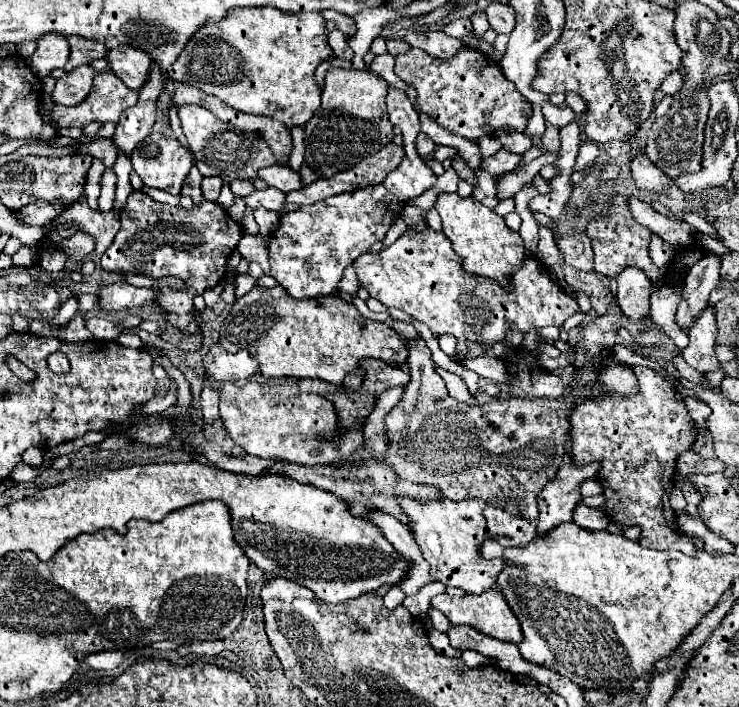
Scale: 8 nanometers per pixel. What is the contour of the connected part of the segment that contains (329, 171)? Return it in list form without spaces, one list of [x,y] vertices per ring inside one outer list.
[[[331,67],[325,77],[321,107],[307,121],[305,163],[317,171],[319,177],[331,177],[339,171],[351,169],[357,161],[371,157],[381,147],[393,141],[393,123],[387,115],[387,81],[371,69],[341,69]]]

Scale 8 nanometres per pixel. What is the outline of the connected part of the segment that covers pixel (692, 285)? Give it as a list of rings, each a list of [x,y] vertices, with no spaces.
[[[707,253],[701,261],[697,261],[685,275],[685,285],[683,285],[683,297],[677,309],[677,325],[681,329],[689,329],[697,317],[697,313],[701,313],[701,309],[705,309],[705,303],[709,301],[711,291],[719,285],[721,275],[721,257],[717,253]]]

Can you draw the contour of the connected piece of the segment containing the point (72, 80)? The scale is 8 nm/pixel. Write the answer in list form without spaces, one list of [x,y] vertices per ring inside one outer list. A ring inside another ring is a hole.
[[[81,65],[71,73],[65,73],[53,89],[53,101],[61,105],[81,103],[89,95],[95,75],[97,71],[91,65]]]

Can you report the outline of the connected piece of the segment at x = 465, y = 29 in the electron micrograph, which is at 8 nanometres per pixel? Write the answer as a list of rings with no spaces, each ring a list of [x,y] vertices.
[[[461,17],[461,19],[453,19],[449,21],[443,31],[449,35],[449,37],[455,37],[455,39],[461,39],[463,35],[467,35],[471,31],[471,21],[469,17]]]

